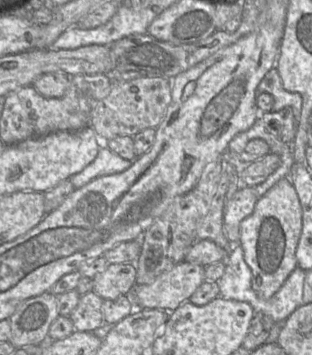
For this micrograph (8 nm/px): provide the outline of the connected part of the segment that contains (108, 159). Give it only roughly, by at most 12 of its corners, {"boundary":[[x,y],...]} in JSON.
{"boundary":[[109,148],[69,180],[75,189],[97,177],[121,173],[132,161]]}

